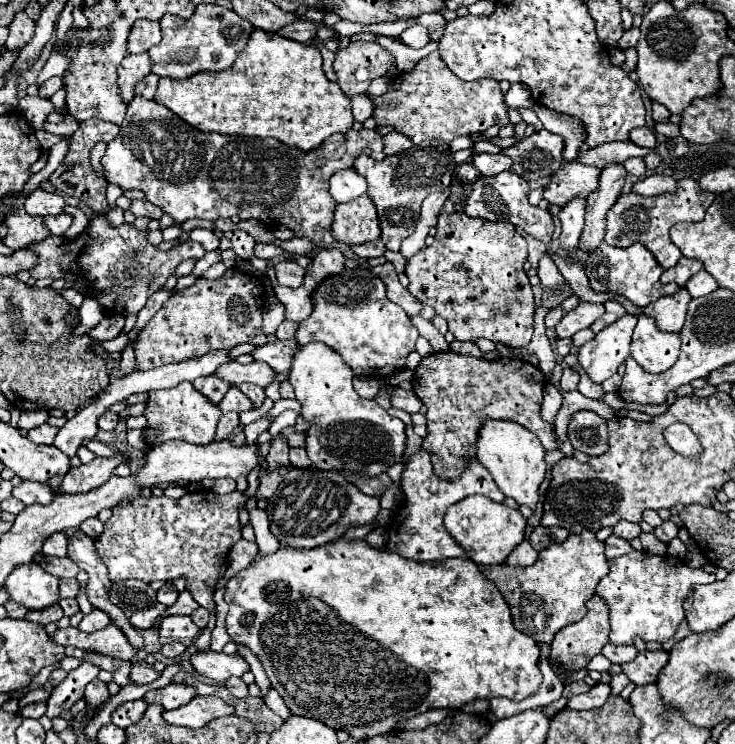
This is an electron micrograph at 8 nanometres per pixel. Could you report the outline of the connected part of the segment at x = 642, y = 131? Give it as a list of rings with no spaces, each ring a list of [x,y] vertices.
[[[633,128],[629,132],[629,140],[637,146],[643,146],[643,148],[655,148],[655,134],[649,130],[649,128]]]

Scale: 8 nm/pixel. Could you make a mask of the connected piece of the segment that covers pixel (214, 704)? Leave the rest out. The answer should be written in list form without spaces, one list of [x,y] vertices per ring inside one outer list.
[[[195,696],[189,704],[163,712],[163,720],[167,724],[175,724],[175,726],[187,726],[187,728],[203,728],[205,724],[209,724],[215,718],[221,716],[231,716],[233,714],[233,706],[225,704],[221,698],[217,696]]]

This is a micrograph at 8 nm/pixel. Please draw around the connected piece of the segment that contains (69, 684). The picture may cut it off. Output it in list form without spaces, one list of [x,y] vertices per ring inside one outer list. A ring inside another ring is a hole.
[[[83,662],[79,668],[75,668],[73,672],[67,674],[67,678],[53,688],[49,700],[47,700],[47,712],[45,716],[49,718],[55,718],[55,716],[61,716],[65,710],[71,710],[71,706],[83,698],[83,692],[85,692],[85,686],[99,674],[99,668],[89,664],[89,662]]]

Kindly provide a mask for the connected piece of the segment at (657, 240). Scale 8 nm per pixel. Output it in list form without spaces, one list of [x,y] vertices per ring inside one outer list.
[[[683,178],[677,182],[675,192],[667,192],[663,196],[643,198],[641,194],[623,194],[617,198],[615,206],[607,212],[607,228],[605,242],[611,246],[627,248],[635,242],[641,242],[661,264],[661,268],[671,268],[681,258],[679,248],[669,238],[669,228],[677,222],[699,222],[705,216],[705,210],[711,206],[713,194],[699,188],[693,178]]]

